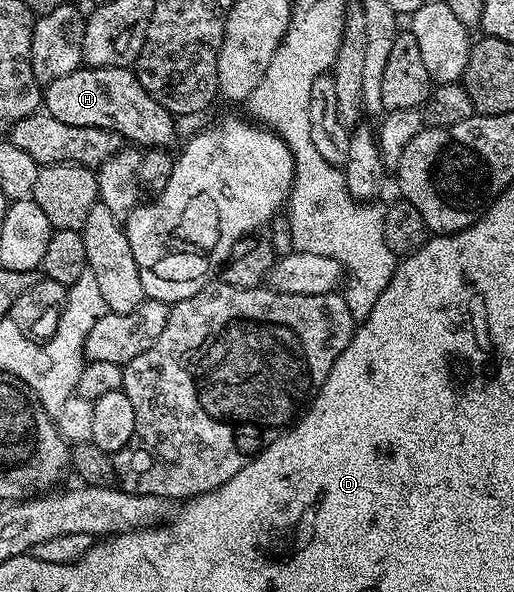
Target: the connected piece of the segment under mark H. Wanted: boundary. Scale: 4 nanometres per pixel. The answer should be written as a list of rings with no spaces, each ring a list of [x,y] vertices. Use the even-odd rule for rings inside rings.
[[[82,66],[76,72],[67,74],[67,78],[55,78],[55,82],[44,85],[43,108],[50,112],[59,122],[67,122],[67,126],[95,126],[110,128],[134,145],[149,148],[165,148],[177,136],[177,128],[173,113],[168,112],[162,104],[137,81],[136,75],[129,68],[91,68]]]

